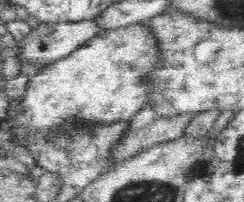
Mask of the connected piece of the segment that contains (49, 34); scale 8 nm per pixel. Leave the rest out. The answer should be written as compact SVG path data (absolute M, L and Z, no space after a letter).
M94 20L40 24L20 39L20 69L22 64L42 67L54 63L76 51L76 48L84 45L99 32Z

